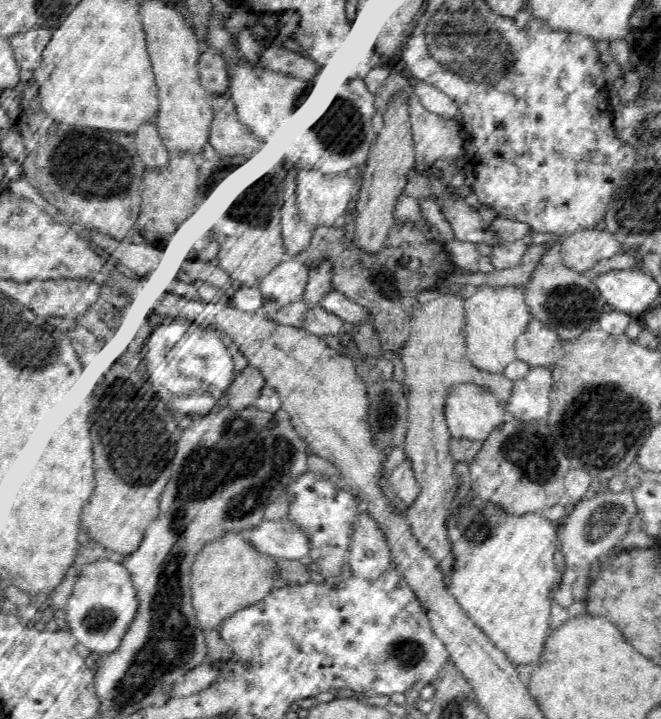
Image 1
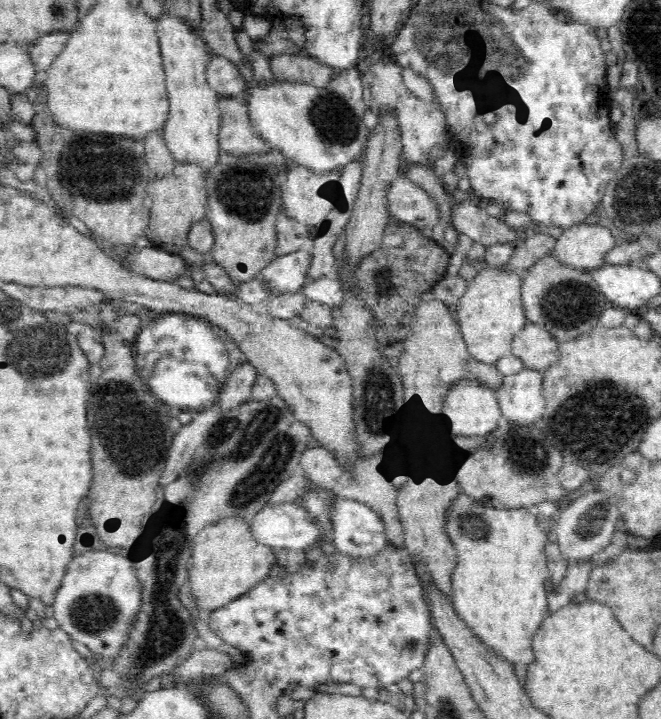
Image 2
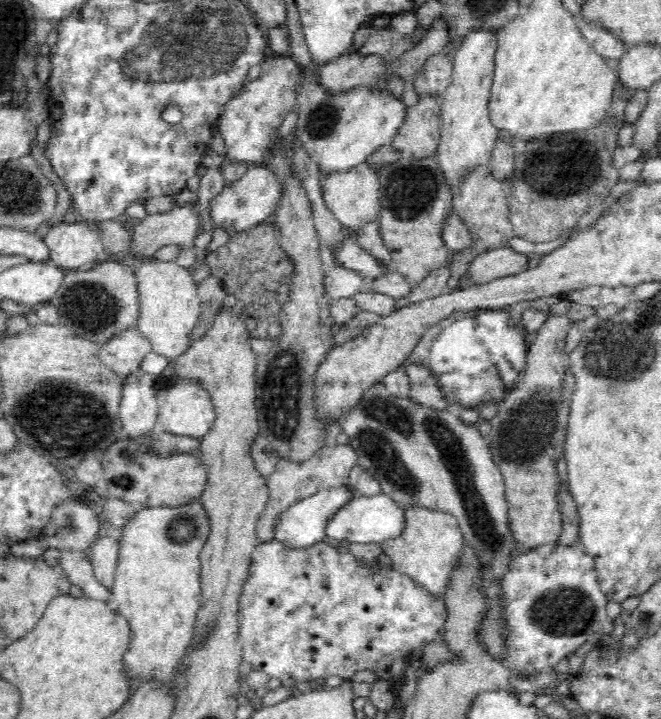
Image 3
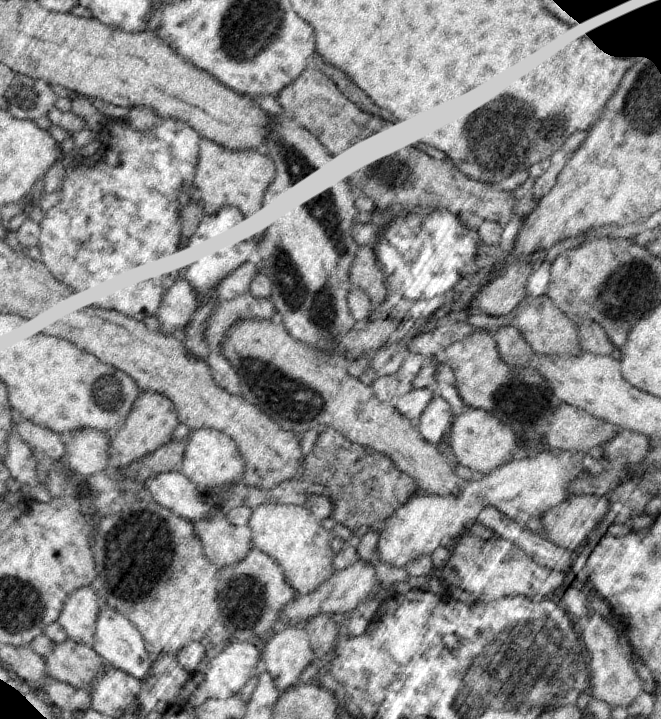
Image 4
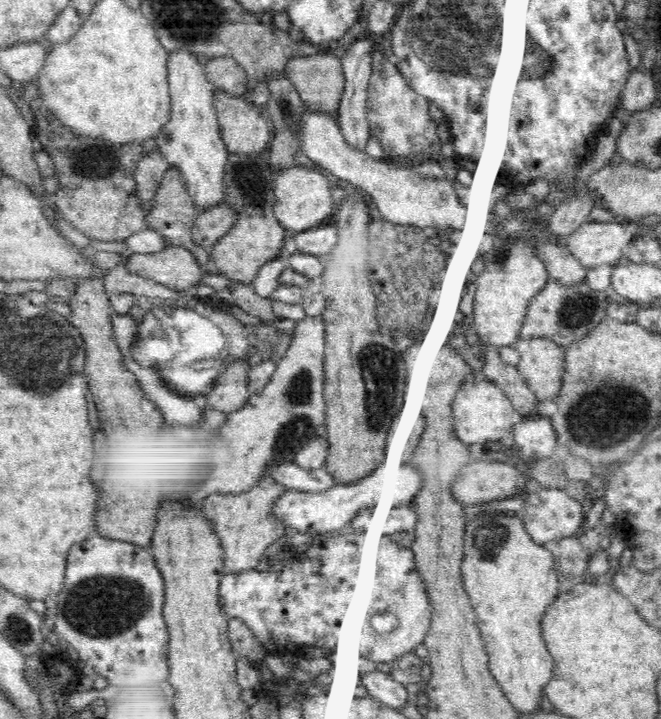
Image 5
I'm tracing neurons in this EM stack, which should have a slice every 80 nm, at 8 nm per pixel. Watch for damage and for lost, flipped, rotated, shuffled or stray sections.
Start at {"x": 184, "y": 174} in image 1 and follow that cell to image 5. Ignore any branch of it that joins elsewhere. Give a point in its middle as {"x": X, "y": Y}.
{"x": 173, "y": 214}

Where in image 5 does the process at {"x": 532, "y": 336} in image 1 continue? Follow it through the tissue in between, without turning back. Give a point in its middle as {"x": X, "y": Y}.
{"x": 542, "y": 363}

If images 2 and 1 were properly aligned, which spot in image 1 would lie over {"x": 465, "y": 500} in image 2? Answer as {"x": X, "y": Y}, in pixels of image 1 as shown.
{"x": 473, "y": 506}

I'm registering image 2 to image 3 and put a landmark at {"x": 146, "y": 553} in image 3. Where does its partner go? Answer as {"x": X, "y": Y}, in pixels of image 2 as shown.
{"x": 514, "y": 553}

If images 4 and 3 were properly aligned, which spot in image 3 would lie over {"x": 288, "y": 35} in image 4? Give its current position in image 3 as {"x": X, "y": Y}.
{"x": 570, "y": 573}

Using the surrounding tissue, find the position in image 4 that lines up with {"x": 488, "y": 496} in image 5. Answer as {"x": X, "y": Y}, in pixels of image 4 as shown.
{"x": 139, "y": 412}

